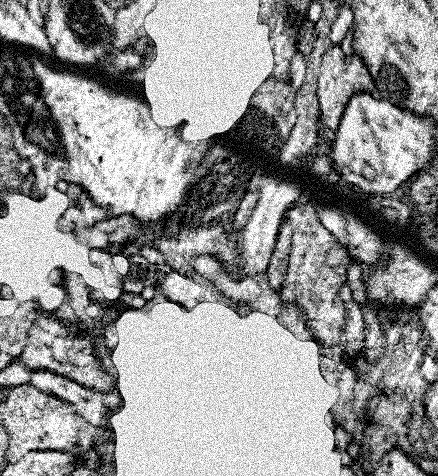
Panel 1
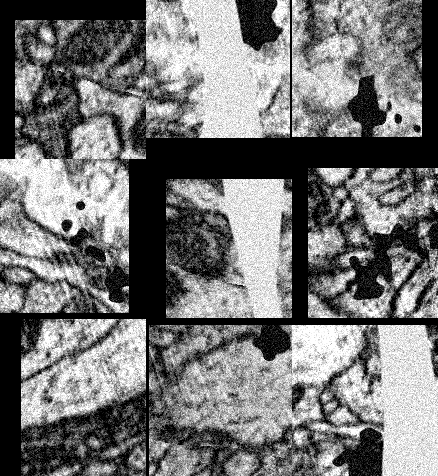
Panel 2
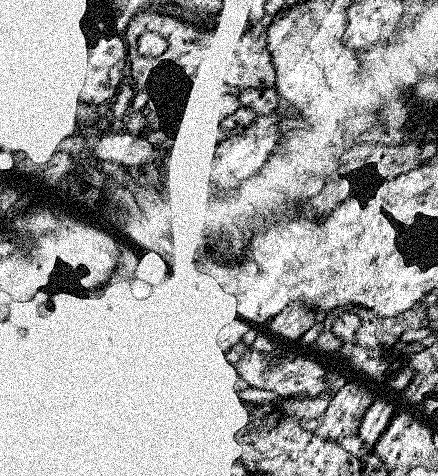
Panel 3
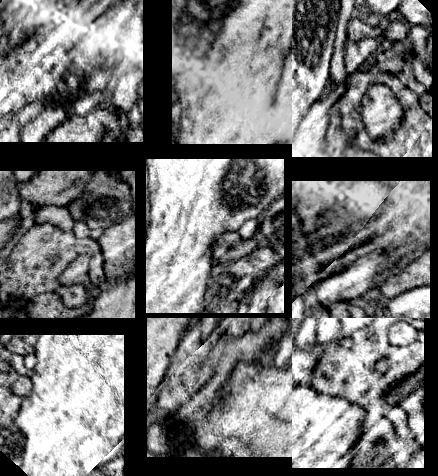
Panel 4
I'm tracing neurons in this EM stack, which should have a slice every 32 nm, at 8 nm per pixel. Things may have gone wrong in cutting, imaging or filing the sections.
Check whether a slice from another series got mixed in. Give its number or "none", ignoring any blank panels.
none

